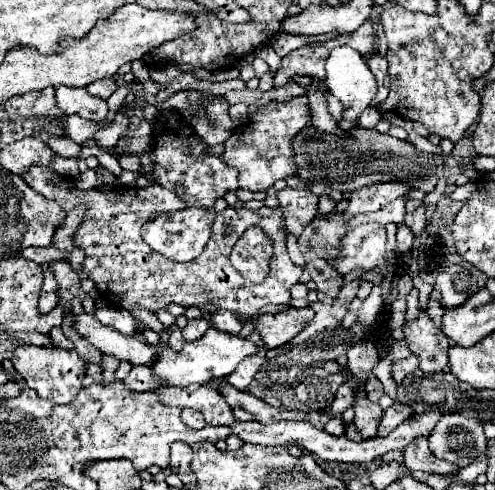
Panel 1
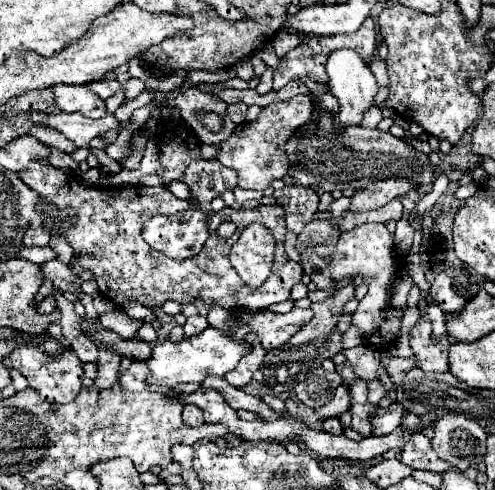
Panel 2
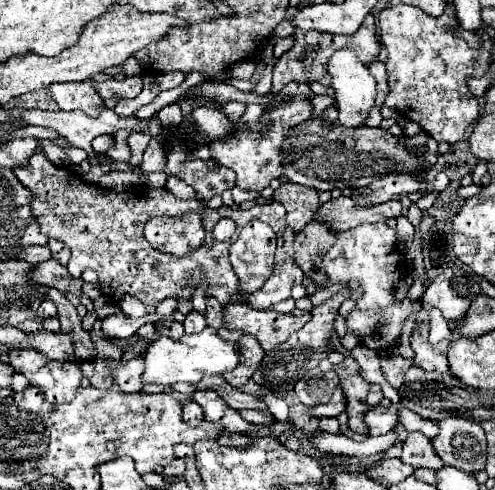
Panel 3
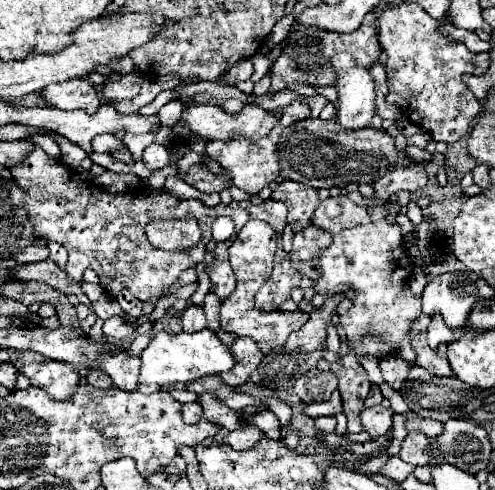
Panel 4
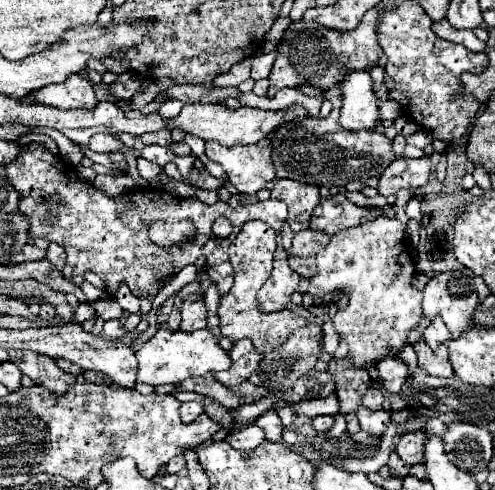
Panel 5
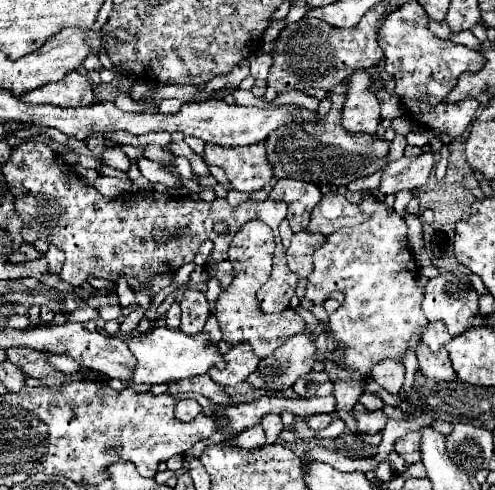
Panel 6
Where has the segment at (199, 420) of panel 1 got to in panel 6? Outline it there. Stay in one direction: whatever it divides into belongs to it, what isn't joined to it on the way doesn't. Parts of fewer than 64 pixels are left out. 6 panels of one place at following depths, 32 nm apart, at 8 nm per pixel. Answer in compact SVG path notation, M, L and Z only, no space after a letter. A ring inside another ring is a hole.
M180 400L178 402L178 408L176 408L176 416L182 420L182 422L190 422L194 420L198 414L200 414L200 404L196 400Z

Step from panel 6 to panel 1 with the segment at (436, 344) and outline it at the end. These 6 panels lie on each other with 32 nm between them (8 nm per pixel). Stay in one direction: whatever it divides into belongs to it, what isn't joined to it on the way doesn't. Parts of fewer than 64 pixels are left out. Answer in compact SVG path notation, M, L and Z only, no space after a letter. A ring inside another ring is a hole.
M428 300L428 306L426 306L426 312L430 314L430 318L434 320L436 326L440 326L440 320L442 320L442 314L444 314L444 308L440 302L436 300Z

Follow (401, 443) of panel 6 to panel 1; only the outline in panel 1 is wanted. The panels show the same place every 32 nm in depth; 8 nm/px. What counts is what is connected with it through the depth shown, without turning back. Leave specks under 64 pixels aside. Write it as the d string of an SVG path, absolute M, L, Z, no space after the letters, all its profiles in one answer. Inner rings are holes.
M416 438L412 444L404 448L404 464L408 470L422 470L428 474L450 474L458 472L460 468L456 464L450 464L446 460L436 458L430 448L426 438Z

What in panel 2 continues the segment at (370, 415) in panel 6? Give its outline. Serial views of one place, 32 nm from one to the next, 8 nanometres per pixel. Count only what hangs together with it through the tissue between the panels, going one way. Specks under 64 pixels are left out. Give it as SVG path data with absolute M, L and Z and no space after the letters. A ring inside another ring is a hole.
M394 402L388 408L378 408L378 414L372 418L374 434L376 436L390 434L394 428L398 428L402 424L404 414L406 414L406 408L402 404L398 404L398 402Z

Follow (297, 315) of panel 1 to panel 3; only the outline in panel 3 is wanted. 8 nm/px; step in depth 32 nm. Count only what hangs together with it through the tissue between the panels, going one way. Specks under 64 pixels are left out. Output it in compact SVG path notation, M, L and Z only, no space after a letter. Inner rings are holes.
M240 302L224 308L224 326L228 330L246 330L246 334L256 336L266 352L284 344L290 334L300 330L308 320L310 312L306 310L292 310L288 314L258 312Z

